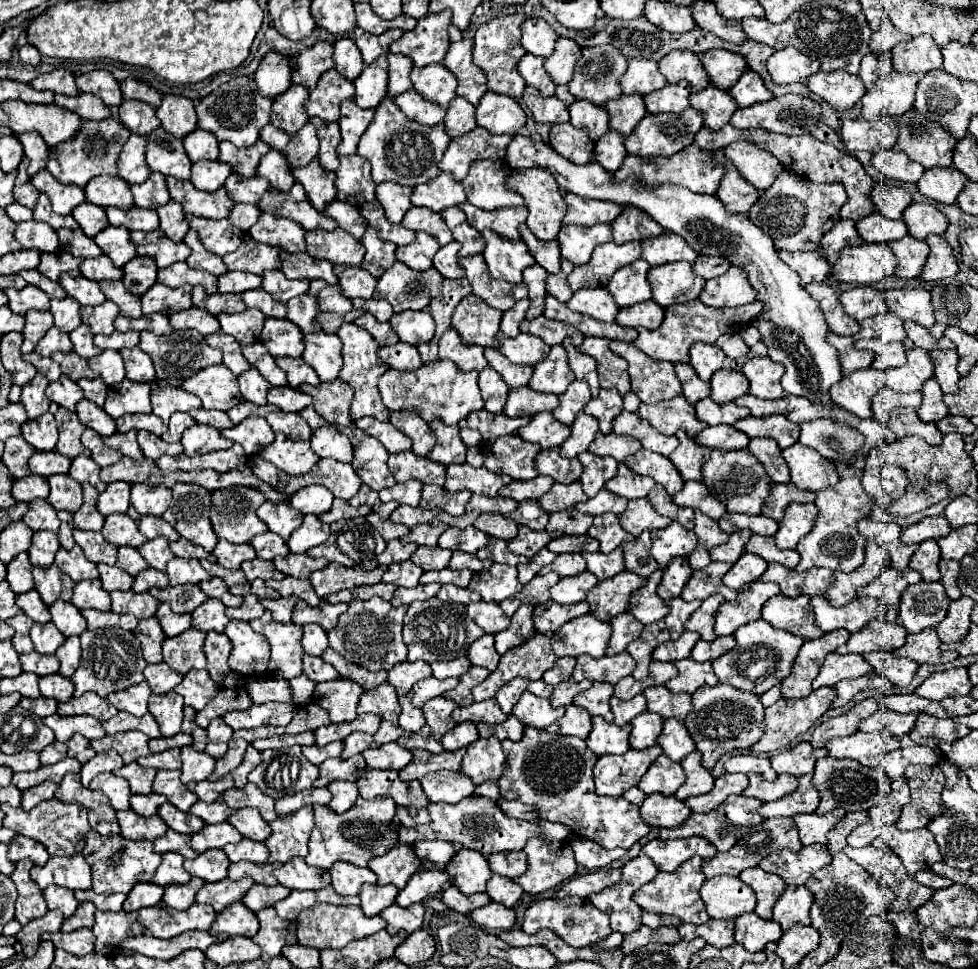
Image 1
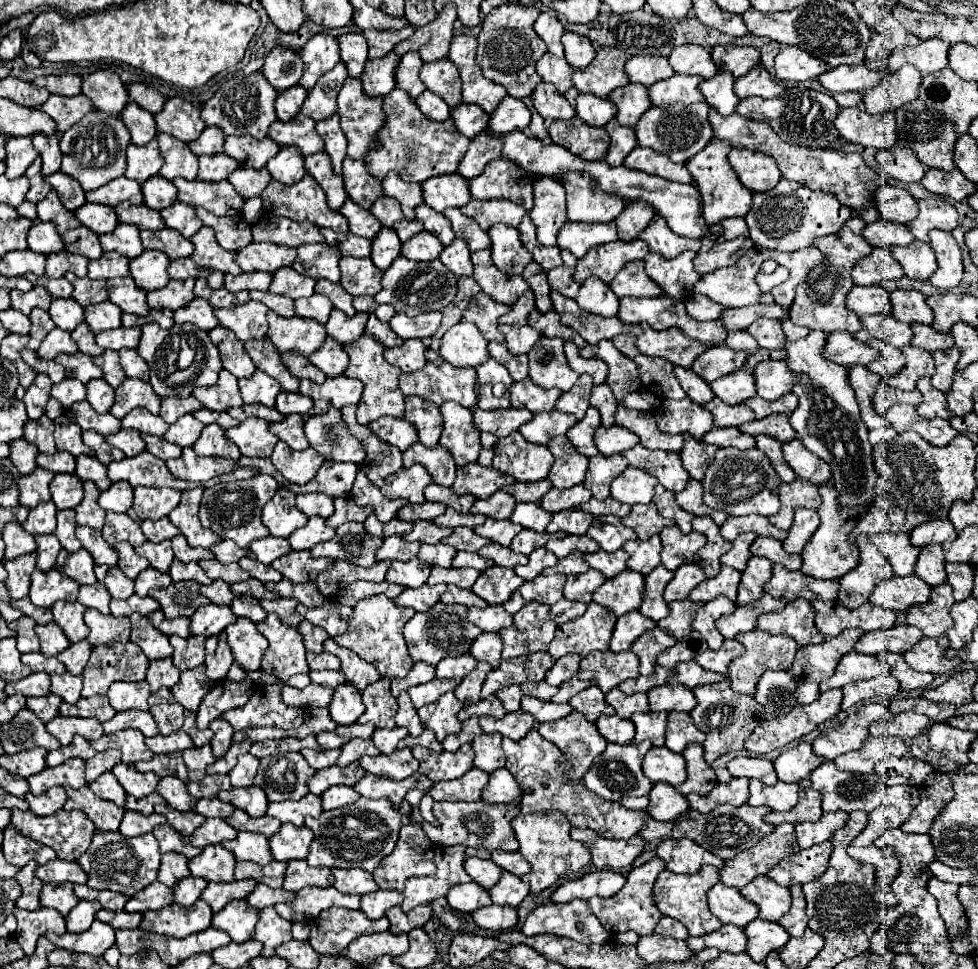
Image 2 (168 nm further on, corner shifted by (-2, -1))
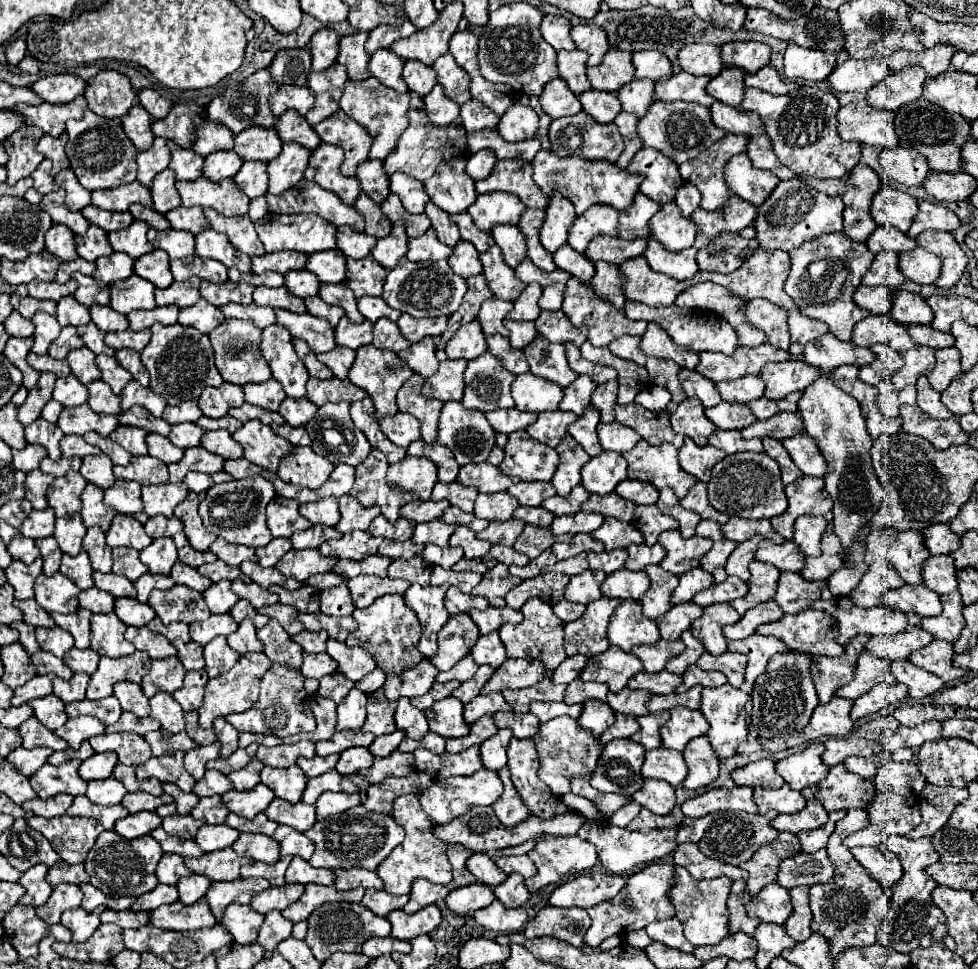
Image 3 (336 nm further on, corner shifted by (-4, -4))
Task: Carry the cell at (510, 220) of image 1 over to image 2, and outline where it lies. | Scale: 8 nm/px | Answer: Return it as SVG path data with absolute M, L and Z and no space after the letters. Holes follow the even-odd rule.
M471 199L467 205L461 207L461 211L463 211L463 215L475 219L483 231L487 231L489 227L493 227L497 223L517 227L519 221L523 219L523 215L527 213L525 207L519 207L513 201L503 201L503 199L501 201L499 199L491 199L491 201Z

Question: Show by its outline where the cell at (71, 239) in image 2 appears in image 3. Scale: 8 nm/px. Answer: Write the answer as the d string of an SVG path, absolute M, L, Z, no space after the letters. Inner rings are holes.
M89 226L85 236L77 238L75 244L77 244L79 256L89 262L95 262L97 258L109 256L113 252L113 248L109 246L109 240L107 240L107 232L101 230L99 226Z

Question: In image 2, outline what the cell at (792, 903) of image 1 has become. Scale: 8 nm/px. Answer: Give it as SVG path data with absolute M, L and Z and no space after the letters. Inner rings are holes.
M793 885L791 887L791 897L793 897L793 905L791 909L779 919L779 923L789 931L791 937L801 937L803 931L807 929L807 913L805 913L805 895L801 891L801 885Z

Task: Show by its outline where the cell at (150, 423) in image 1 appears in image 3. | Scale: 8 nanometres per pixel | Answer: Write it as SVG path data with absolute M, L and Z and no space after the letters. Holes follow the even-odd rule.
M133 406L127 412L121 412L119 416L119 424L123 426L135 426L135 428L143 428L147 432L157 432L161 436L167 436L171 430L171 424L165 422L163 418L157 418L153 414L149 414L145 408L141 406Z

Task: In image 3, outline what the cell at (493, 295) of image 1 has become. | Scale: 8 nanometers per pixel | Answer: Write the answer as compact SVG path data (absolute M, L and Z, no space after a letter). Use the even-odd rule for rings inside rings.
M495 244L491 246L487 252L481 254L481 262L483 262L483 274L489 282L489 288L493 290L495 298L503 298L503 300L517 300L517 296L521 294L521 290L525 288L525 284L515 278L513 268L509 268L501 256L501 248Z

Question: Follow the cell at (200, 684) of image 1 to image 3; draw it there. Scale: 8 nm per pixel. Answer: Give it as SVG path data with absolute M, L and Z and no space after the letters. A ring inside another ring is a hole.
M193 670L185 674L183 688L173 694L173 698L181 704L183 710L199 710L203 704L203 688L207 684L207 672L205 670Z

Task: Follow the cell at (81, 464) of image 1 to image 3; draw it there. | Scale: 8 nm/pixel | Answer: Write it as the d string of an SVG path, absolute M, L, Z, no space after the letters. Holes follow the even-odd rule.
M97 454L97 456L85 456L83 458L83 466L81 466L81 476L99 486L99 488L111 488L113 482L115 482L115 476L113 476L113 462L107 454Z

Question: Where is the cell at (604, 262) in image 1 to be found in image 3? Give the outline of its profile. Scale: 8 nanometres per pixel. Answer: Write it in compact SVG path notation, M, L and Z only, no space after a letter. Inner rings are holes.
M603 234L603 236L593 238L593 242L589 242L585 254L593 262L605 260L605 262L611 262L611 264L619 266L619 264L623 264L629 258L641 256L645 252L645 248L647 248L647 240L645 238L635 238L633 242L625 242L619 236L607 238Z

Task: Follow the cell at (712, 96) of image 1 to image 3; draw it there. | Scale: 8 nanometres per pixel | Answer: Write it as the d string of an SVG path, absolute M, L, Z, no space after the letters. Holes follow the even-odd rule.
M725 66L721 74L711 78L711 82L707 84L707 92L719 102L739 106L745 92L743 78L745 78L743 70L737 70L737 66Z

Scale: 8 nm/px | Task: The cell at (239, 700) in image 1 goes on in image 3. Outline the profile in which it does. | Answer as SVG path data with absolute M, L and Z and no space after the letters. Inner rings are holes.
M253 652L253 654L243 654L239 658L239 662L229 672L209 680L205 686L205 700L203 700L203 706L199 710L199 724L203 728L211 728L213 720L219 716L249 710L259 698L259 682L269 668L271 668L269 658L263 652Z

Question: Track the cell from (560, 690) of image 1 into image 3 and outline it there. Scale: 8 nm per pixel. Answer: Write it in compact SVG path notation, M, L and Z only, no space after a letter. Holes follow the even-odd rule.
M573 680L567 684L567 692L565 692L565 698L563 702L567 704L581 704L589 698L597 698L601 702L607 702L607 692L609 688L605 684L599 684L599 682L583 682L583 680Z

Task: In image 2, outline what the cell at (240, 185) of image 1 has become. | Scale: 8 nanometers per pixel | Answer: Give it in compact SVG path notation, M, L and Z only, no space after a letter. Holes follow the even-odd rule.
M239 167L233 171L233 175L227 181L235 187L235 191L239 191L239 195L243 195L243 199L251 199L261 195L261 191L271 181L271 175L267 169Z

